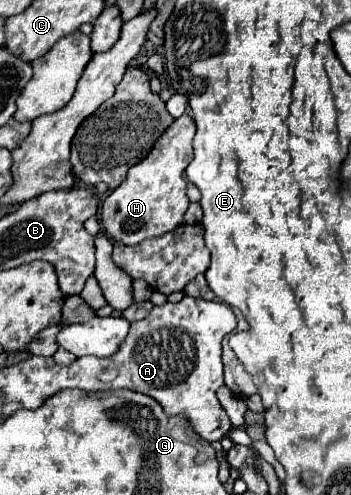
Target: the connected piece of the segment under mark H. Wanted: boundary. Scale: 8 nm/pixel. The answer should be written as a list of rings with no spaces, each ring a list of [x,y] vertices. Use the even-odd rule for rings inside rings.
[[[189,114],[175,118],[175,122],[155,142],[147,158],[129,170],[127,178],[105,198],[101,206],[101,226],[105,236],[109,236],[113,242],[135,246],[147,238],[163,236],[183,224],[183,216],[189,206],[183,172],[193,160],[193,136],[193,118]]]

